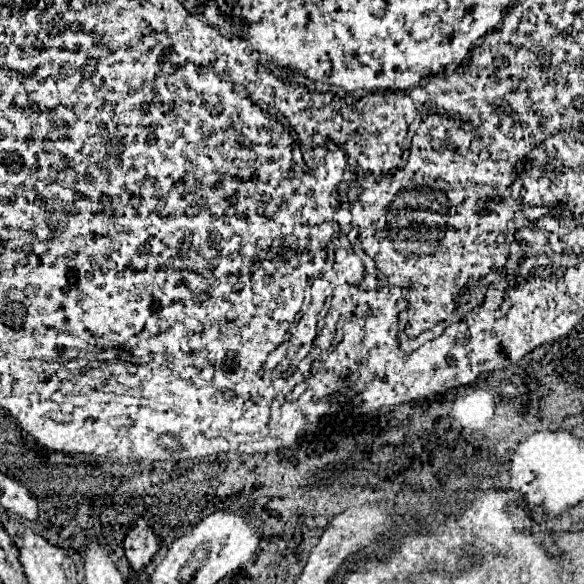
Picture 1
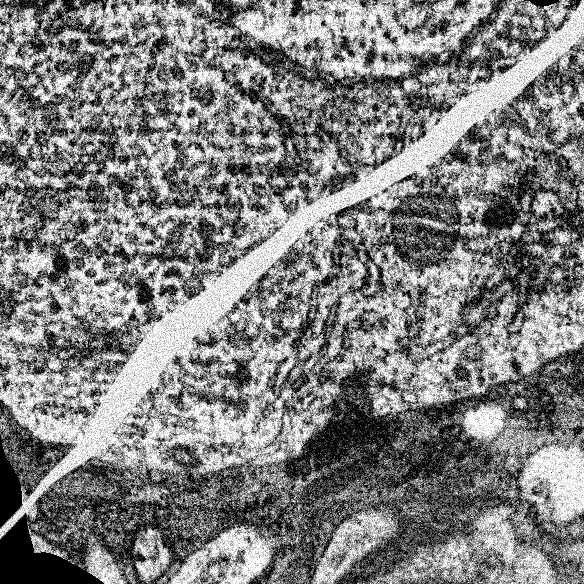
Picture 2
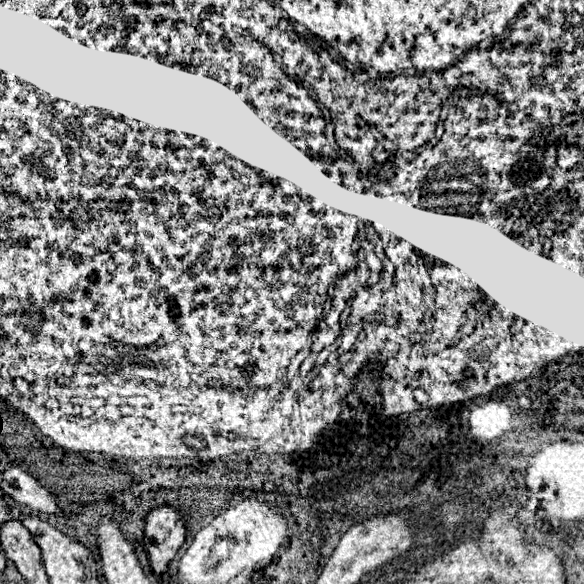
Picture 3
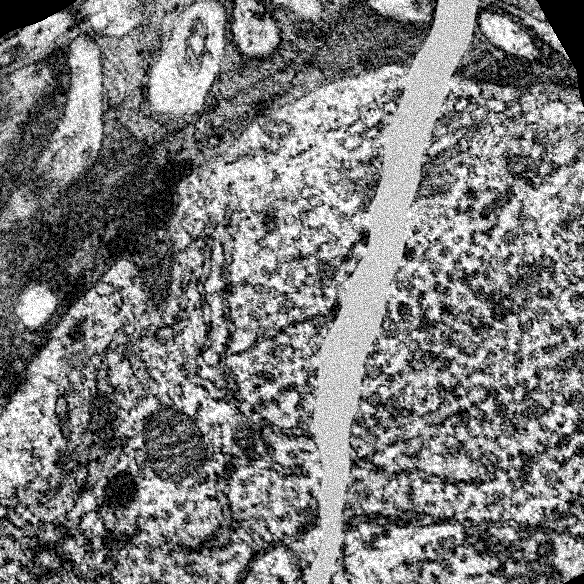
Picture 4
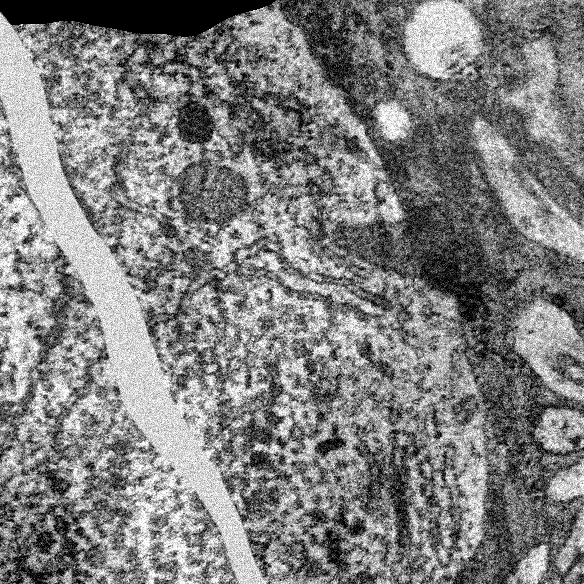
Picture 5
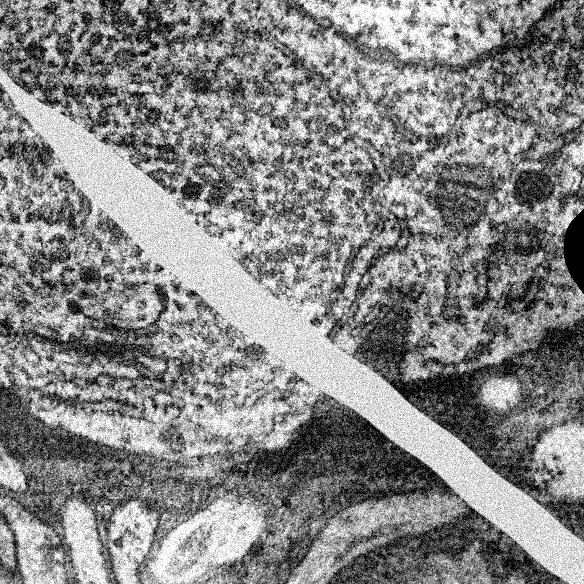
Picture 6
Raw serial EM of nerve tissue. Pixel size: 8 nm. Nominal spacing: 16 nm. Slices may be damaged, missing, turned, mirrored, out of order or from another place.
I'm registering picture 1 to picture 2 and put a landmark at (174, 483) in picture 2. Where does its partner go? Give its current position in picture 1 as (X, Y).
(162, 470)

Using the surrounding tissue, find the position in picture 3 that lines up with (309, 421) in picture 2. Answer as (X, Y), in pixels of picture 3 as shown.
(319, 415)

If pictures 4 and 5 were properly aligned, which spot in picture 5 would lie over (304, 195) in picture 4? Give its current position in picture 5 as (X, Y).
(395, 406)

